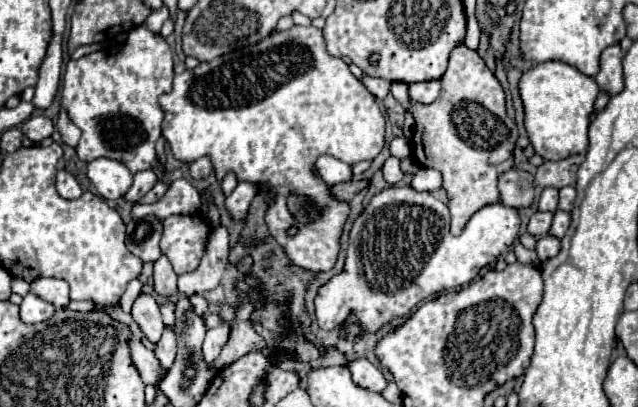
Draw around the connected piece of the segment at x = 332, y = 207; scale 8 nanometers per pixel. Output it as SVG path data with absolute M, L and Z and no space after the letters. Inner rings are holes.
M292 26L286 32L272 32L260 44L234 50L212 62L200 62L194 72L184 70L174 76L172 92L160 96L160 108L164 112L162 136L178 160L194 162L196 158L210 156L218 180L222 180L226 172L234 170L238 180L254 182L260 188L270 186L270 192L276 194L276 202L266 212L266 224L288 258L310 272L322 272L334 266L338 256L338 238L350 206L348 202L338 202L330 196L328 186L312 176L312 166L320 154L330 154L346 164L374 160L384 146L386 120L376 104L376 98L350 72L348 64L326 50L326 40L320 28ZM290 192L314 198L310 216L314 218L318 214L314 208L318 206L322 208L320 218L306 226L298 224L286 204ZM292 224L298 224L300 232L290 238L286 236L286 230Z

